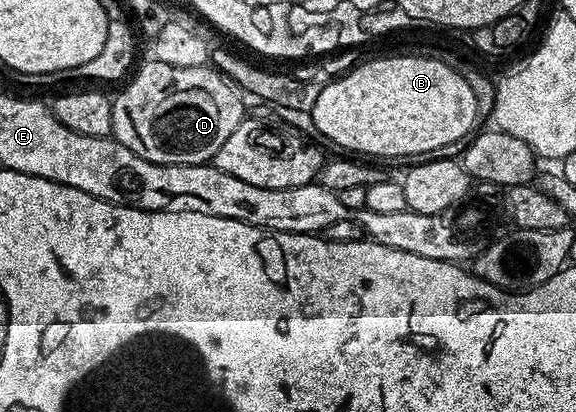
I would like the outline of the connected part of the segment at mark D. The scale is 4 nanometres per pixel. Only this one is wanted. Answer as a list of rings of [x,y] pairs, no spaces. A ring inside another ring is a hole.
[[[152,60],[146,62],[141,71],[138,69],[124,83],[125,91],[112,99],[112,137],[131,148],[135,156],[155,164],[212,163],[215,152],[223,148],[227,136],[247,116],[234,83],[209,64],[179,68]]]

